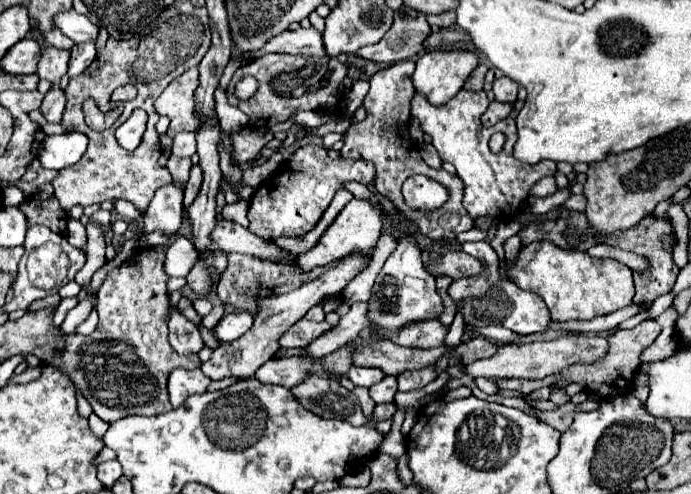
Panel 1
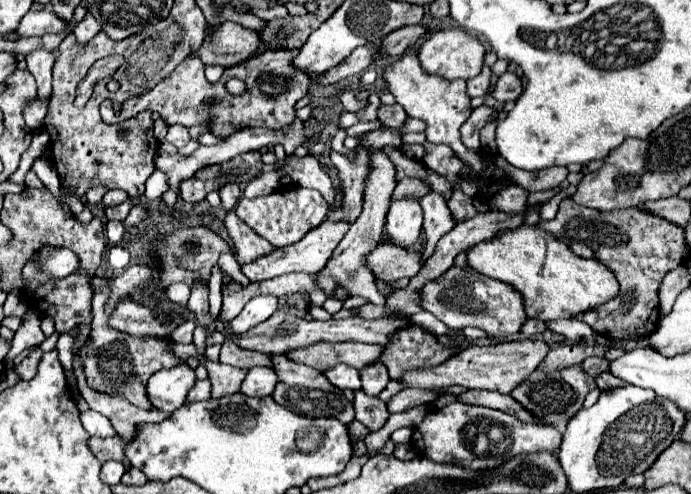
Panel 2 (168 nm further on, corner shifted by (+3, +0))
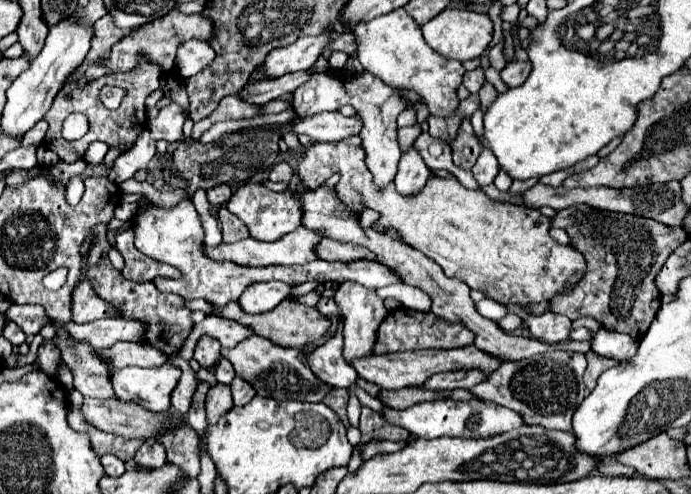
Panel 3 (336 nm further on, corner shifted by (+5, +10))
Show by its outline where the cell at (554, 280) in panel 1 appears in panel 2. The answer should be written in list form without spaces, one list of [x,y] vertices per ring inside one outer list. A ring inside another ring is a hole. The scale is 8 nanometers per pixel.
[[[538,226],[516,228],[500,238],[472,246],[468,264],[484,276],[512,284],[524,296],[528,318],[536,320],[574,318],[620,294],[620,284],[616,284],[616,276],[612,276],[610,268],[604,268],[598,260],[576,256],[566,244]]]

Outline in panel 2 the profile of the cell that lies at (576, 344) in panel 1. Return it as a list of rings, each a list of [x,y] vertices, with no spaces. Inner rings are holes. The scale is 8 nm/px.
[[[500,340],[494,346],[468,346],[456,356],[450,356],[440,366],[406,372],[402,380],[412,388],[446,388],[452,384],[460,384],[466,388],[484,388],[510,394],[516,384],[522,384],[534,372],[548,350],[550,346],[544,340]]]

